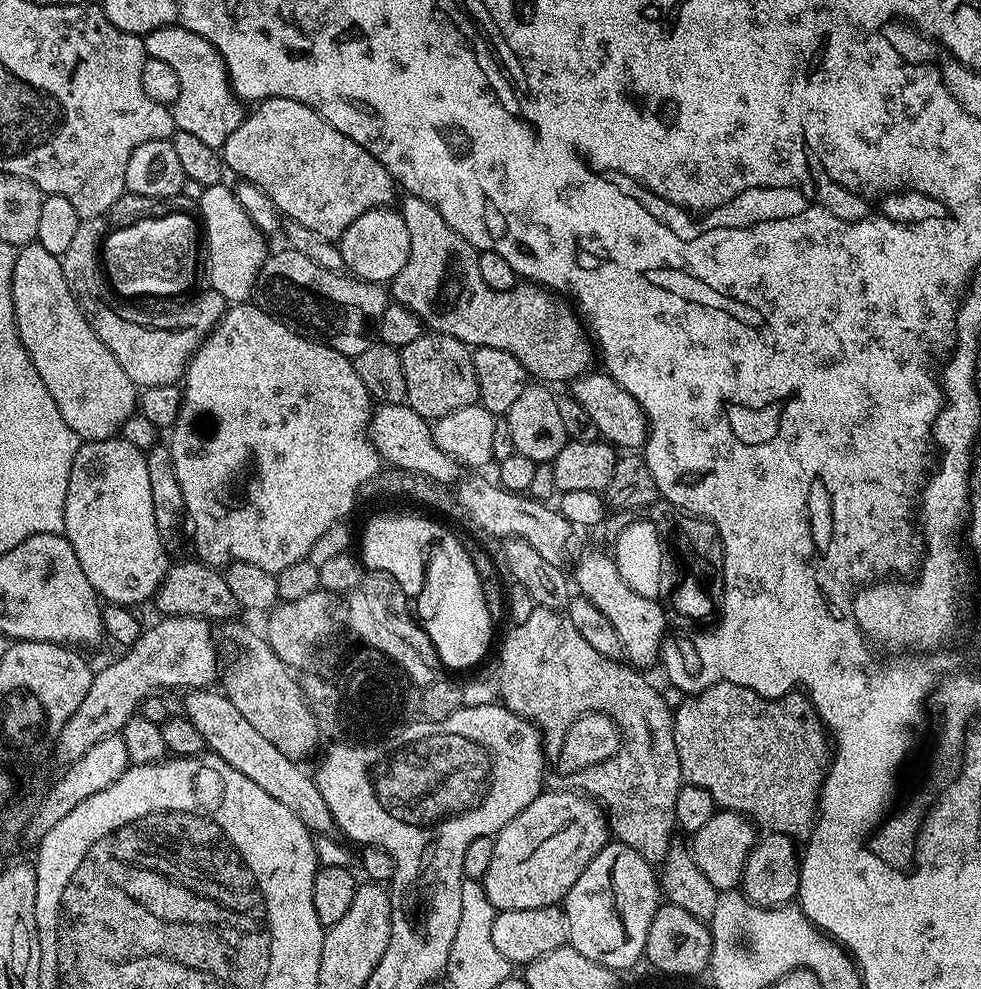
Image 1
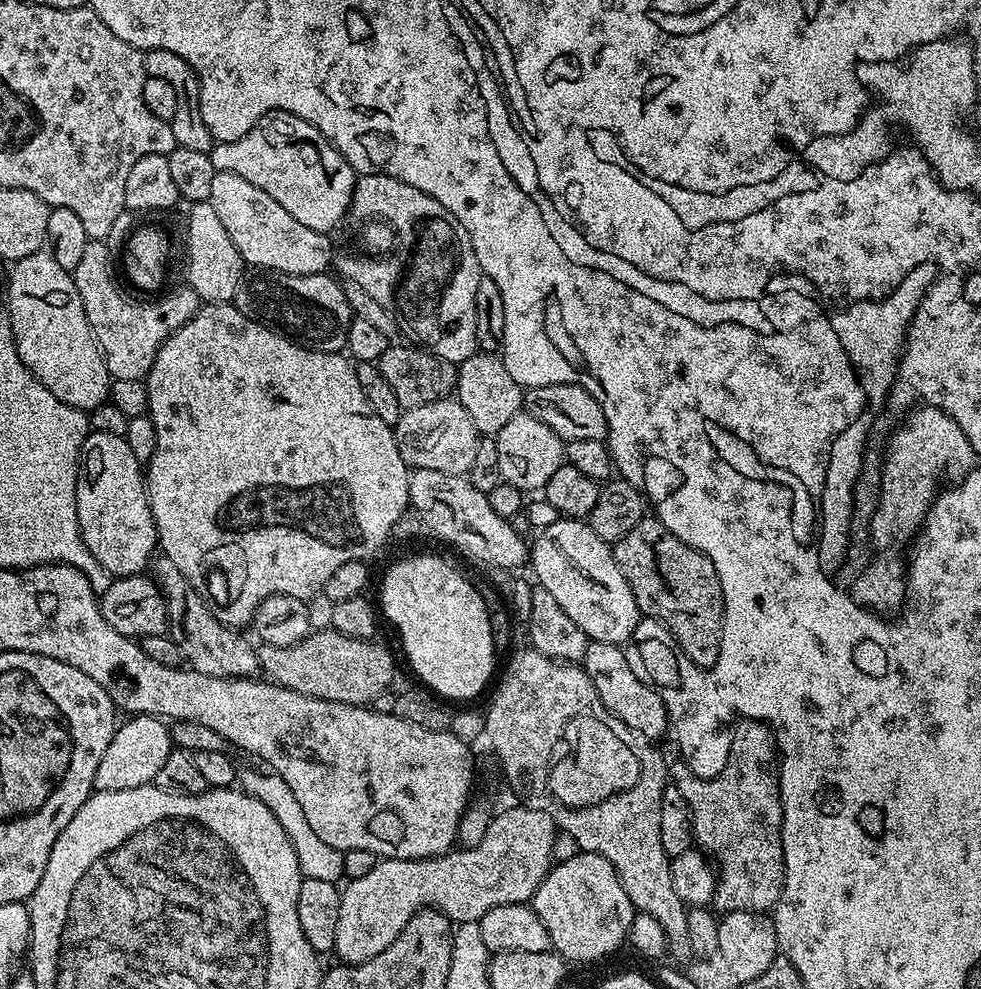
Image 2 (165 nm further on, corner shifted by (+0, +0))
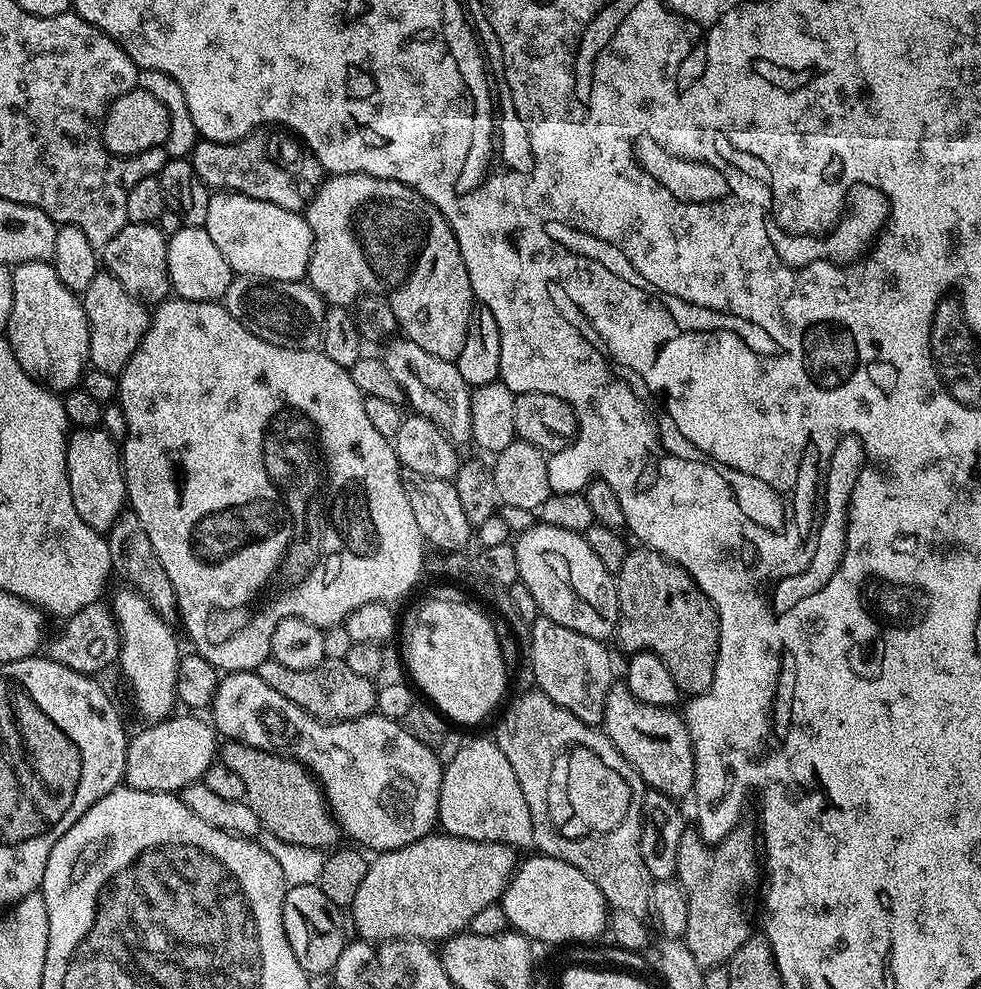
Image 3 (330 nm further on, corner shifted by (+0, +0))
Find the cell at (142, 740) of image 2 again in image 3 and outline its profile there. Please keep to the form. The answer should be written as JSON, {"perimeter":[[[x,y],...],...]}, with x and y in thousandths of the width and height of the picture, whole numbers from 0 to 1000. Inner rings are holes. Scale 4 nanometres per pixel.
{"perimeter":[[[176,722],[152,731],[131,747],[126,780],[129,796],[179,803],[190,795],[207,790],[210,779],[222,764],[222,741],[211,727],[204,728],[208,726],[200,722],[188,723],[192,724]]]}

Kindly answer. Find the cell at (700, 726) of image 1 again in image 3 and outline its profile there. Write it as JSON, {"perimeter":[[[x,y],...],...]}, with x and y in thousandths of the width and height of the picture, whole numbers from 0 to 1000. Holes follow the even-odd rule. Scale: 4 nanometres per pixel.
{"perimeter":[[[759,835],[747,837],[733,853],[719,853],[708,836],[698,836],[695,851],[691,851],[691,876],[688,891],[697,901],[699,940],[697,954],[707,967],[707,973],[719,981],[737,976],[768,945],[762,926],[754,919],[754,901],[762,898],[777,882],[773,873],[773,845]]]}

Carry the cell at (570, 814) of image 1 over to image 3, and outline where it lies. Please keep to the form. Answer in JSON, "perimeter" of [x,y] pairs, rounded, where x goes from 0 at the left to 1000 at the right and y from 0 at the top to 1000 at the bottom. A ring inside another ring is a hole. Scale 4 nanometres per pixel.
{"perimeter":[[[434,843],[429,849],[389,861],[376,873],[373,888],[357,919],[362,945],[368,950],[434,950],[452,952],[476,939],[479,928],[495,916],[507,913],[518,899],[528,877],[528,866],[517,853],[477,850],[456,843]]]}

